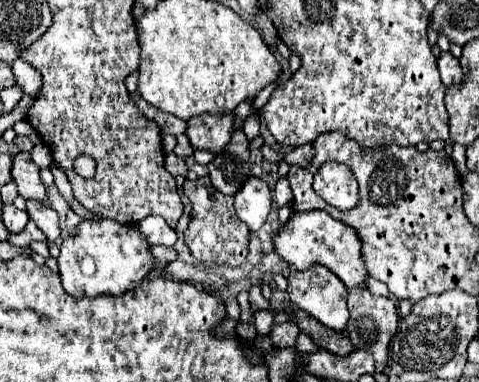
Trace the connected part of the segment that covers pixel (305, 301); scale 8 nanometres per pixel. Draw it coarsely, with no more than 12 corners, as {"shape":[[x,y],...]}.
{"shape":[[322,265],[294,269],[290,299],[322,325],[348,321],[344,283]]}

